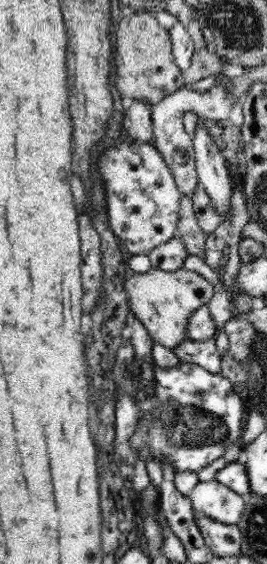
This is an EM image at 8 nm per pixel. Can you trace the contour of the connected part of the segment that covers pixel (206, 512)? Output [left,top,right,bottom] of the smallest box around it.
[189,479,247,523]

